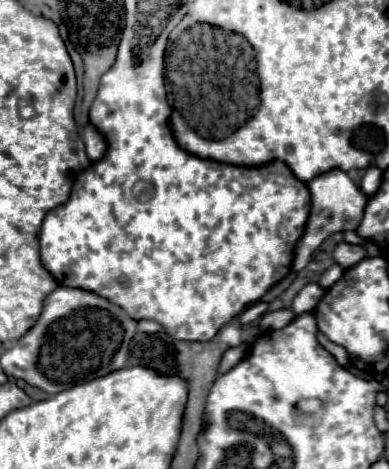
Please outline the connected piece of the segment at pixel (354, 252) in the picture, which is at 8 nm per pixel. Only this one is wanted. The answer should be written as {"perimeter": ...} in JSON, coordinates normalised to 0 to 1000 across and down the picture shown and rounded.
{"perimeter":[[[869,518],[864,531],[859,531],[859,557],[864,557],[874,569],[884,569],[884,574],[915,565],[915,561],[931,557],[941,544],[946,544],[946,535],[941,535],[936,522]]]}

